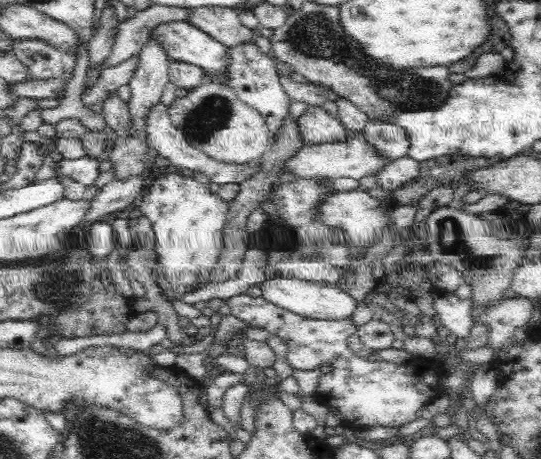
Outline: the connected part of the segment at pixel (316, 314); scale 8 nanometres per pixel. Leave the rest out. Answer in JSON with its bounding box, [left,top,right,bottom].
[262,276,357,321]

